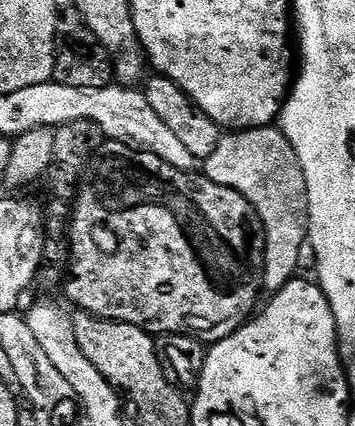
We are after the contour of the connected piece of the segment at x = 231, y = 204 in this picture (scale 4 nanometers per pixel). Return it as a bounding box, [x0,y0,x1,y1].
[64,140,266,344]

